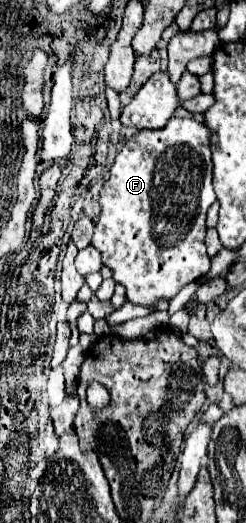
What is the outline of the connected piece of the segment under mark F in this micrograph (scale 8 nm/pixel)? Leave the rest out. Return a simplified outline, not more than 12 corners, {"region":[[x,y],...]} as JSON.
{"region":[[211,131],[117,153],[91,245],[157,311],[209,271]]}

